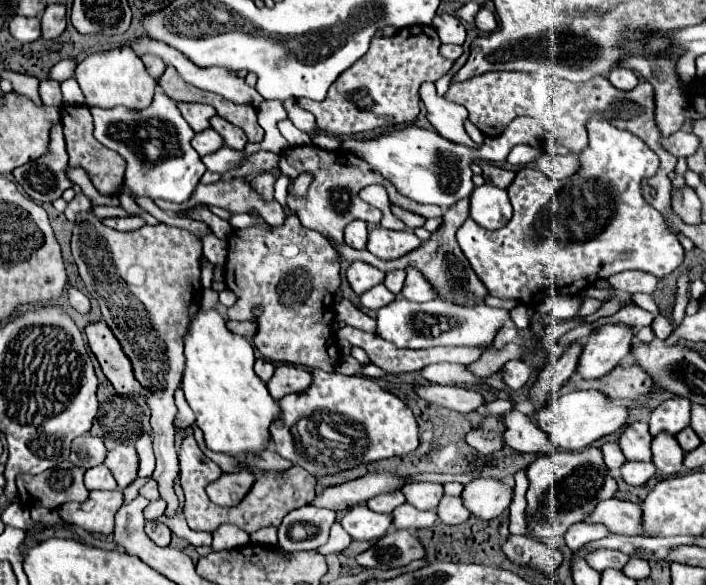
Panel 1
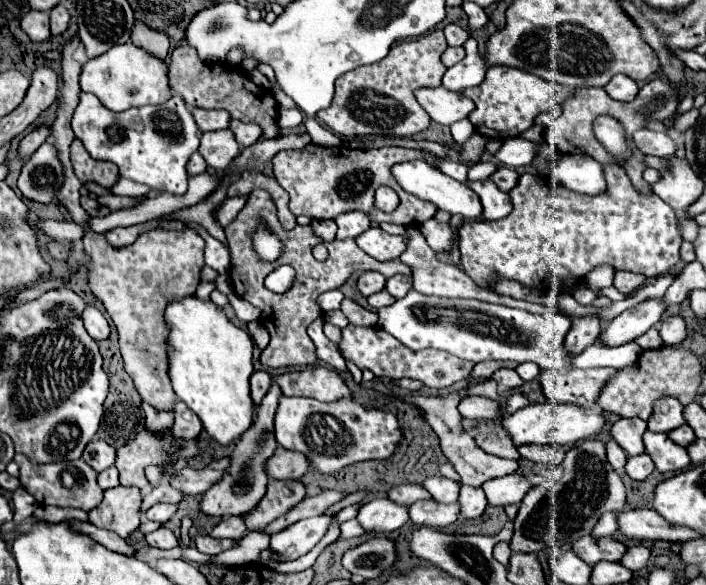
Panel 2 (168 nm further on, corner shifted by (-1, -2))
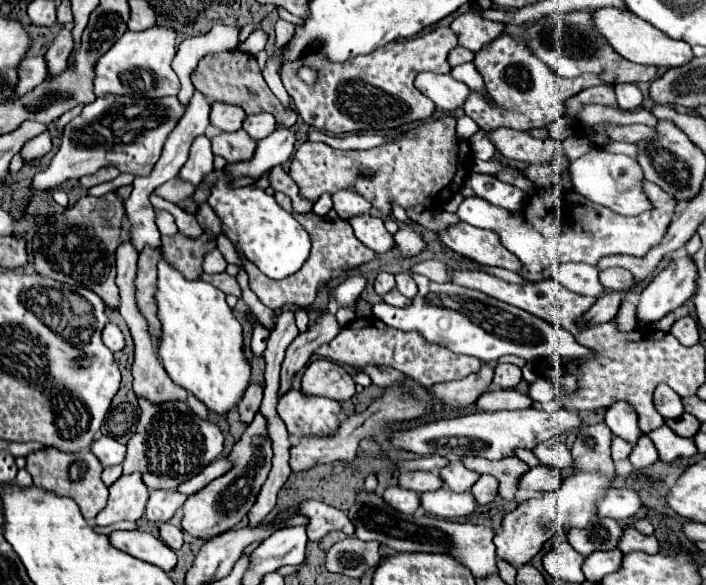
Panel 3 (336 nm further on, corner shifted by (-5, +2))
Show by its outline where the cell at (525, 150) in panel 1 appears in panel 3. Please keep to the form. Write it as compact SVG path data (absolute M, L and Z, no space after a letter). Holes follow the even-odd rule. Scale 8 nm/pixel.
M478 131L478 133L472 135L468 141L470 141L470 147L472 147L476 159L482 159L482 161L490 161L490 159L492 159L492 155L494 155L494 145L488 141L488 137L486 137L484 131Z

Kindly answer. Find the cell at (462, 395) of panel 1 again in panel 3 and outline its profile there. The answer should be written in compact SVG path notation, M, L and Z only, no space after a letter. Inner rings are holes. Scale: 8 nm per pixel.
M500 389L488 395L478 397L476 405L482 411L500 411L500 409L526 409L532 407L532 399L516 389Z

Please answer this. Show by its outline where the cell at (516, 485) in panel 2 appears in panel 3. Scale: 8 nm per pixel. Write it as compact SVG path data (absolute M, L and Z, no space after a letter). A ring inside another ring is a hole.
M538 465L532 467L524 479L520 479L520 489L532 489L532 491L558 491L562 483L562 473L548 467L548 465Z

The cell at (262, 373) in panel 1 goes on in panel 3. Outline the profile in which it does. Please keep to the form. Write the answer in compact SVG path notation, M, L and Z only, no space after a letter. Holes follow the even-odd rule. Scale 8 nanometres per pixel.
M250 385L244 393L244 399L238 403L236 411L240 413L240 421L242 423L252 423L254 415L258 413L258 407L260 407L260 401L262 401L262 387L260 385Z

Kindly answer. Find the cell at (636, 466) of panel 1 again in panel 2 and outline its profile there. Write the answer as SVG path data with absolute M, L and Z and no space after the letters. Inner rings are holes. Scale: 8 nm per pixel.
M646 453L630 457L626 463L626 473L634 481L644 481L652 471L654 471L654 463L652 463L650 455L646 455Z

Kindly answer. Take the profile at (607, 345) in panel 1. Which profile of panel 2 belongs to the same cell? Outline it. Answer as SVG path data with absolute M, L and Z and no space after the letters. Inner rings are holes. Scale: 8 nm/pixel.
M660 299L638 303L636 307L614 317L602 329L598 343L602 343L604 347L618 347L618 345L636 341L640 335L644 335L650 327L654 327L660 321L662 313L664 313L664 307Z

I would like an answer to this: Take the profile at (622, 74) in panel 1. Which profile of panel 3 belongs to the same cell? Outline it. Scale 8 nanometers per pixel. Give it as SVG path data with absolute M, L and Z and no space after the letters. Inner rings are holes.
M614 85L618 107L624 111L636 109L642 105L642 93L636 85Z

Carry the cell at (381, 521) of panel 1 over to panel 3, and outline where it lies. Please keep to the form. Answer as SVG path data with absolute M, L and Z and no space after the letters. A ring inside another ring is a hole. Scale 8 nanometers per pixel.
M390 487L382 493L382 497L388 505L392 505L396 511L406 515L414 515L416 509L420 507L420 495L404 487Z

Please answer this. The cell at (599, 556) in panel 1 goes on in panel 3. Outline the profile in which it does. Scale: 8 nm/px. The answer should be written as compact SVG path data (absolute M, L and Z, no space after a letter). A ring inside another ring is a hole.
M594 517L584 529L568 531L568 543L584 557L590 555L592 551L616 549L620 537L622 527L614 519L600 519L600 517Z

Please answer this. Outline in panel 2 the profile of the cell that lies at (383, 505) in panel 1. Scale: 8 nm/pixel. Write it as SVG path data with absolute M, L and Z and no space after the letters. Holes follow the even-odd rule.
M400 485L400 487L392 487L388 491L388 499L392 503L408 507L408 505L420 501L420 499L430 499L430 497L428 497L428 491L424 491L422 485Z

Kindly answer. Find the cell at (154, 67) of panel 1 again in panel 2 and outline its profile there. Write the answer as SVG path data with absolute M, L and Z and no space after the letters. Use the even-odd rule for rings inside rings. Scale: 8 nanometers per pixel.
M136 23L134 25L132 43L136 47L144 49L146 53L154 55L160 61L166 61L166 57L168 57L168 35L152 31L152 29L144 27L144 23Z

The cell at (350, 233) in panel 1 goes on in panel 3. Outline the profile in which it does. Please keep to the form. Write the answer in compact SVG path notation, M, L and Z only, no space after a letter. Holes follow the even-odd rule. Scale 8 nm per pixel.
M342 189L334 193L332 201L334 201L334 209L342 215L342 219L350 219L352 215L362 215L372 209L372 205L352 189Z

